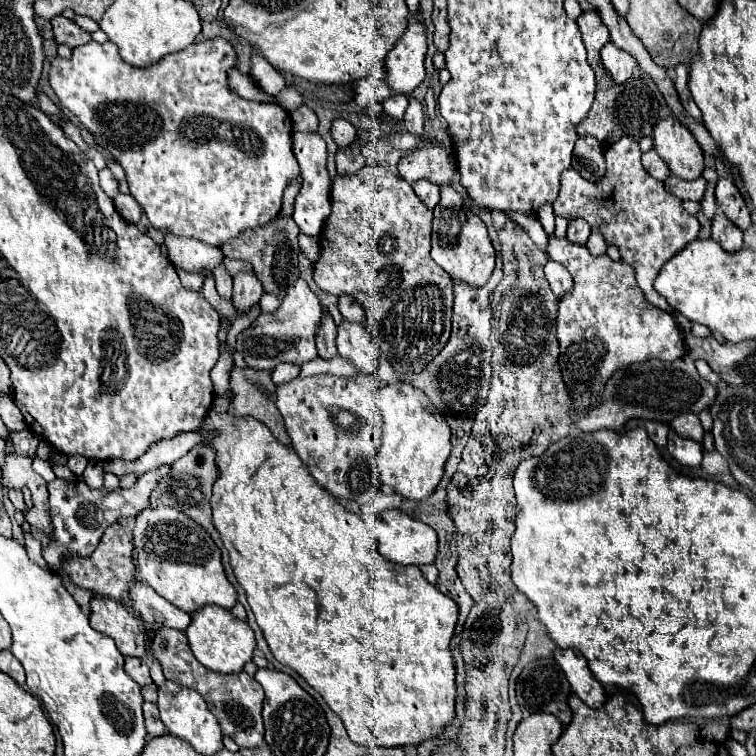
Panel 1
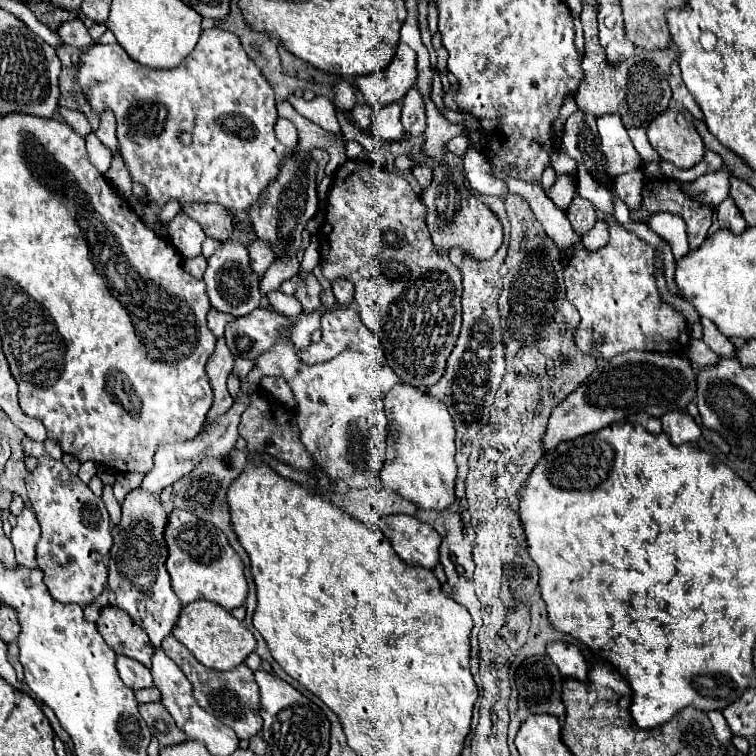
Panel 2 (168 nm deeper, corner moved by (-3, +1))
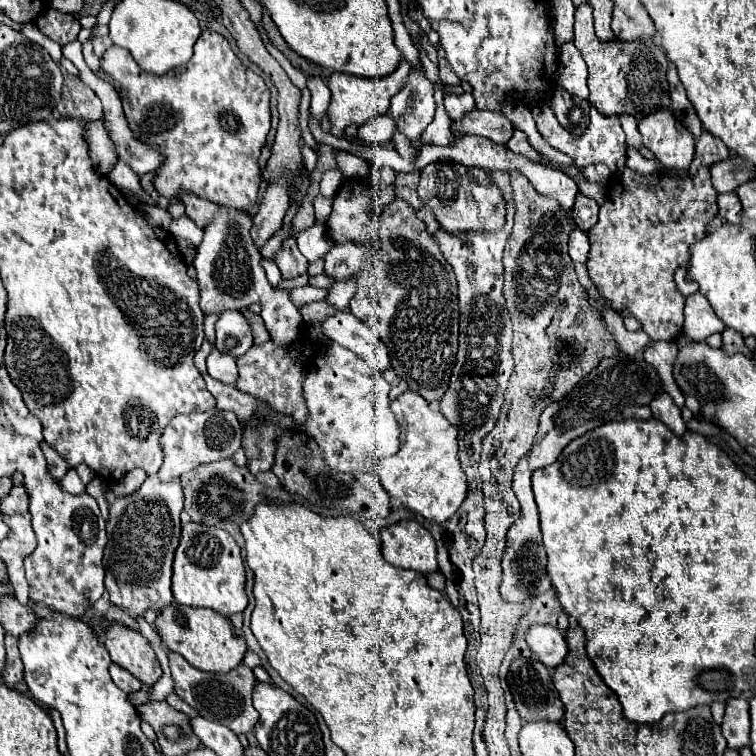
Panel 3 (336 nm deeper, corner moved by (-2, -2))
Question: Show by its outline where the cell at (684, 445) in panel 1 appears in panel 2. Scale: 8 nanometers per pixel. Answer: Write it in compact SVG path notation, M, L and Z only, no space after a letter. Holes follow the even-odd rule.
M667 412L661 416L661 424L675 446L683 442L697 442L701 438L701 428L685 412Z

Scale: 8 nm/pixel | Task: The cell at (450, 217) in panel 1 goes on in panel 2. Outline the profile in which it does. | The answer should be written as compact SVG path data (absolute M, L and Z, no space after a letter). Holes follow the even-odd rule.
M439 162L433 166L433 180L423 188L421 202L427 208L427 228L437 248L449 252L453 246L459 246L473 258L487 260L501 246L503 228L497 214L467 188L463 172L453 162Z

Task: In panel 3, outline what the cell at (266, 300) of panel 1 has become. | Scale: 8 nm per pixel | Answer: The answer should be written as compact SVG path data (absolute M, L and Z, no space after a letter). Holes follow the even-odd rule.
M306 285L306 287L296 287L296 289L290 291L290 299L292 299L292 303L294 303L296 307L308 305L308 303L312 303L312 301L324 301L326 295L328 295L328 291L316 289L316 287L310 287L310 285Z

